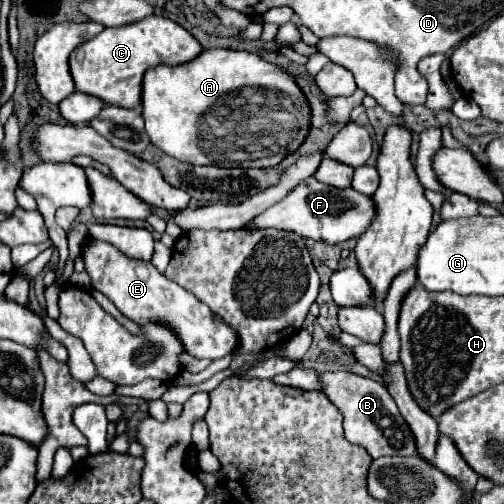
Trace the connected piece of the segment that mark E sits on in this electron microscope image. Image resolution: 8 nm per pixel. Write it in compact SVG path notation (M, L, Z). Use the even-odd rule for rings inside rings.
M94 239L82 249L82 259L86 263L86 273L92 279L92 287L104 293L124 317L138 325L154 323L172 329L188 355L198 359L218 359L236 349L236 333L220 317L210 313L202 301L192 297L192 293L182 289L178 283L168 281L152 263L128 259L116 247Z

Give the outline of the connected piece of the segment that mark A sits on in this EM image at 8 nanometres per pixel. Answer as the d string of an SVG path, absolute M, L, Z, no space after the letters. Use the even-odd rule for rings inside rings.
M204 49L200 53L200 57L194 57L190 63L184 63L184 65L156 65L148 73L144 73L144 81L142 81L142 117L144 117L144 123L146 123L146 133L150 137L150 143L160 147L164 153L168 153L170 157L174 157L178 161L192 163L192 165L220 165L220 167L244 167L244 169L248 169L248 167L274 167L288 153L294 153L300 147L300 143L304 141L306 133L308 133L310 107L306 103L304 93L294 83L294 79L288 73L284 73L278 65L266 63L256 53L248 53L248 51ZM244 109L250 115L246 119L242 119Z

